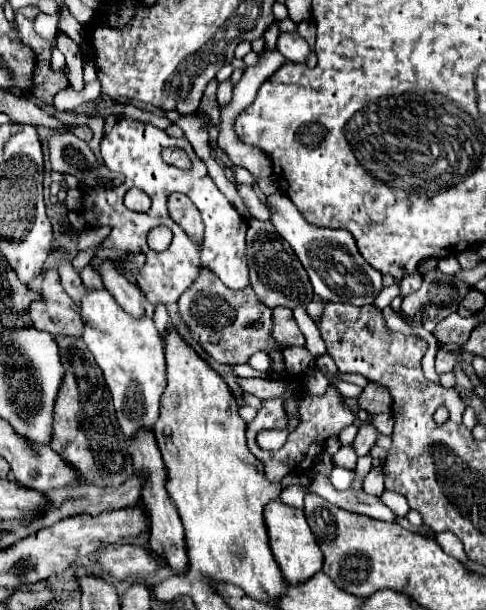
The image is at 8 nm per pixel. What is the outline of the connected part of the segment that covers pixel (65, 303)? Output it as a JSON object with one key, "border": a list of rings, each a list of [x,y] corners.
{"border":[[[56,269],[43,270],[41,300],[31,304],[29,316],[37,330],[45,330],[53,336],[79,336],[83,332],[79,306],[63,290]]]}

